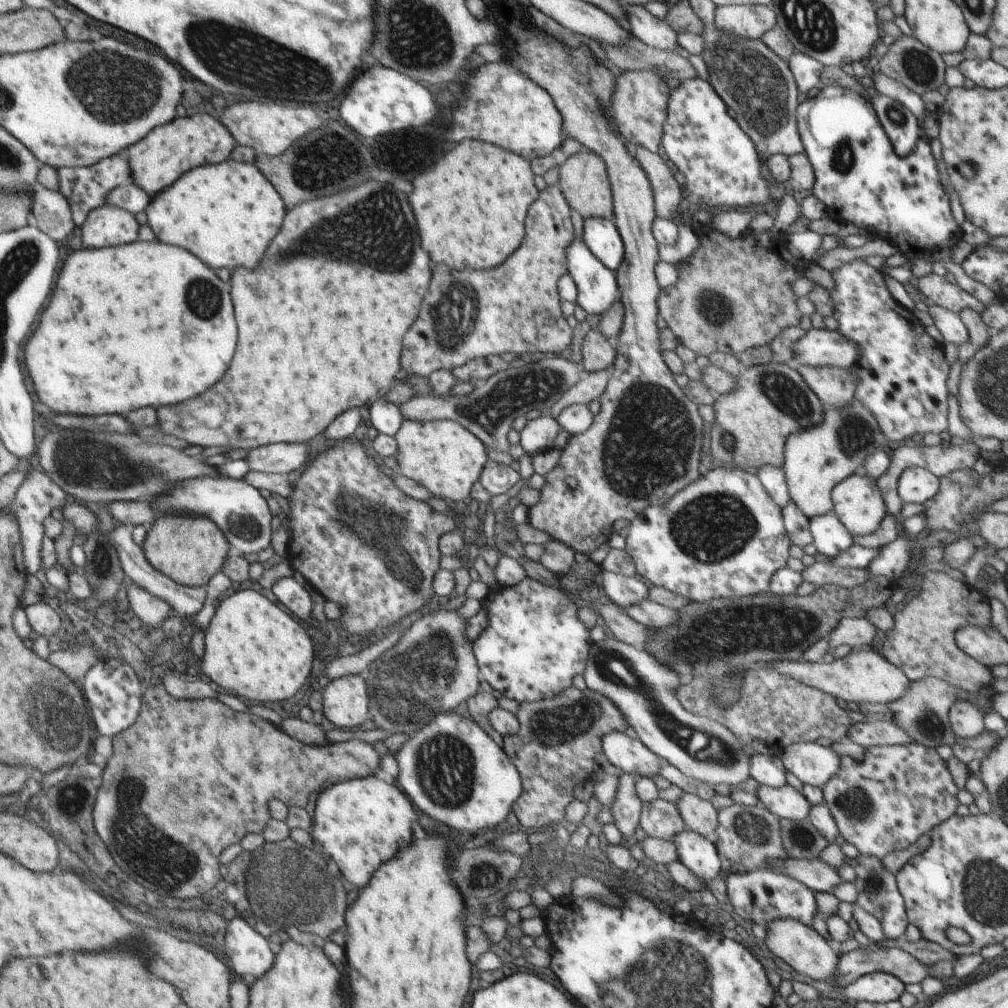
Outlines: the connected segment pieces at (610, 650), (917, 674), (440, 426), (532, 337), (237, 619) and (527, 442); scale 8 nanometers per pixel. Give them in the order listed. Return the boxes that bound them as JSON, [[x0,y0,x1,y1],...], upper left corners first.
[[583,638,751,788],[882,570,993,694],[394,419,489,505],[400,186,574,376],[197,590,317,703],[520,412,561,458]]

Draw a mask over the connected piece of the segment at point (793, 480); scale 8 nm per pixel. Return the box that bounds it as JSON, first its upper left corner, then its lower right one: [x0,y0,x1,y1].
[782,400,888,519]

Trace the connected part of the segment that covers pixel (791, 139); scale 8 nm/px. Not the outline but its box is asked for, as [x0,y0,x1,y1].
[700,26,805,160]

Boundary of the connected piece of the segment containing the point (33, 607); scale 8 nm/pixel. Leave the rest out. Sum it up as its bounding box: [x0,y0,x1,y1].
[25,600,62,638]

